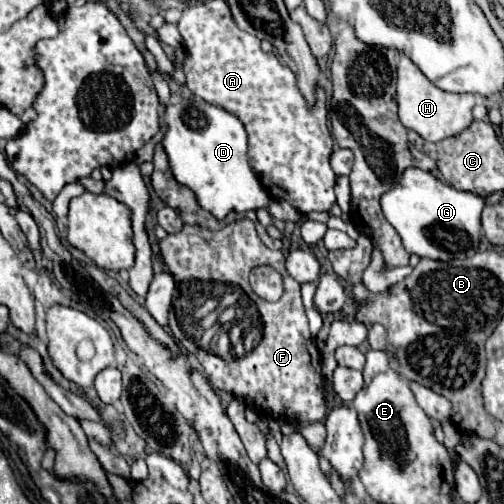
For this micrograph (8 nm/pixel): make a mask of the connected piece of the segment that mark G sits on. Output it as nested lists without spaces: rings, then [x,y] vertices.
[[[408,168],[402,174],[400,186],[394,186],[380,198],[384,218],[396,228],[408,254],[432,260],[452,260],[452,258],[472,258],[480,244],[480,214],[484,208],[484,198],[456,190],[440,182],[434,174]]]

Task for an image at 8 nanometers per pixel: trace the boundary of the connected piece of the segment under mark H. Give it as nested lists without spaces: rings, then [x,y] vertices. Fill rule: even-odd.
[[[400,54],[400,62],[397,68],[396,102],[398,106],[398,116],[406,128],[412,128],[418,132],[424,140],[430,142],[440,142],[444,138],[450,138],[458,134],[460,130],[468,128],[472,118],[472,108],[474,108],[474,94],[452,94],[436,88],[420,70],[418,66],[406,56]]]

